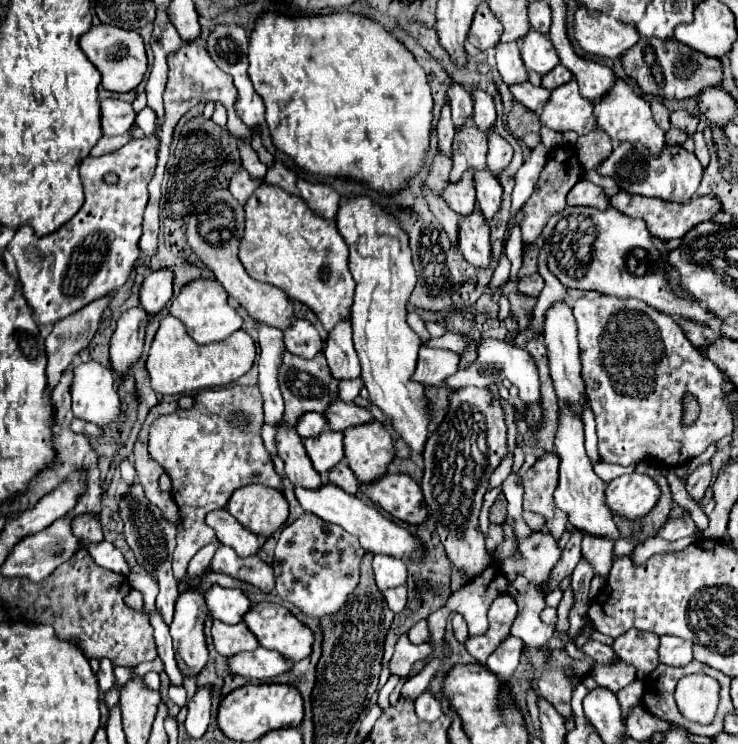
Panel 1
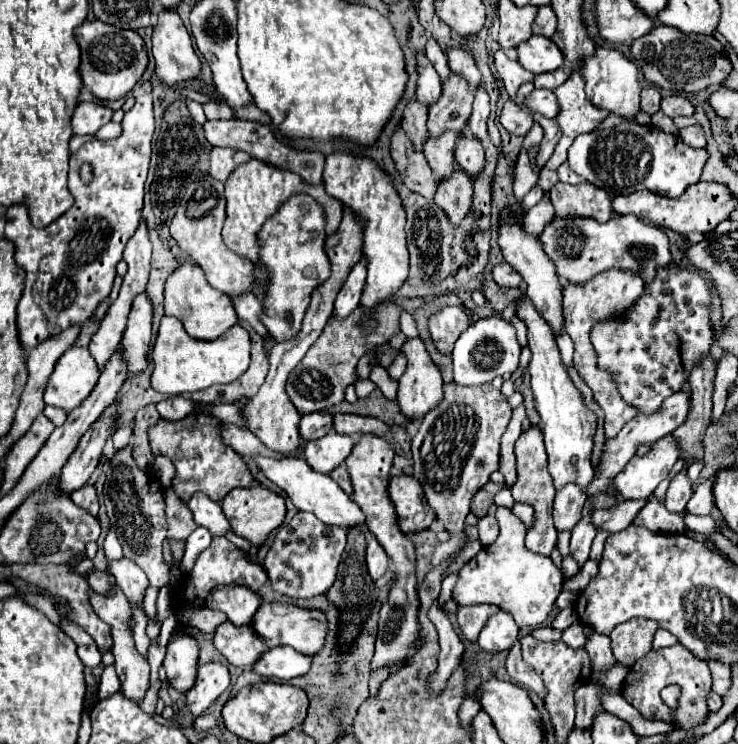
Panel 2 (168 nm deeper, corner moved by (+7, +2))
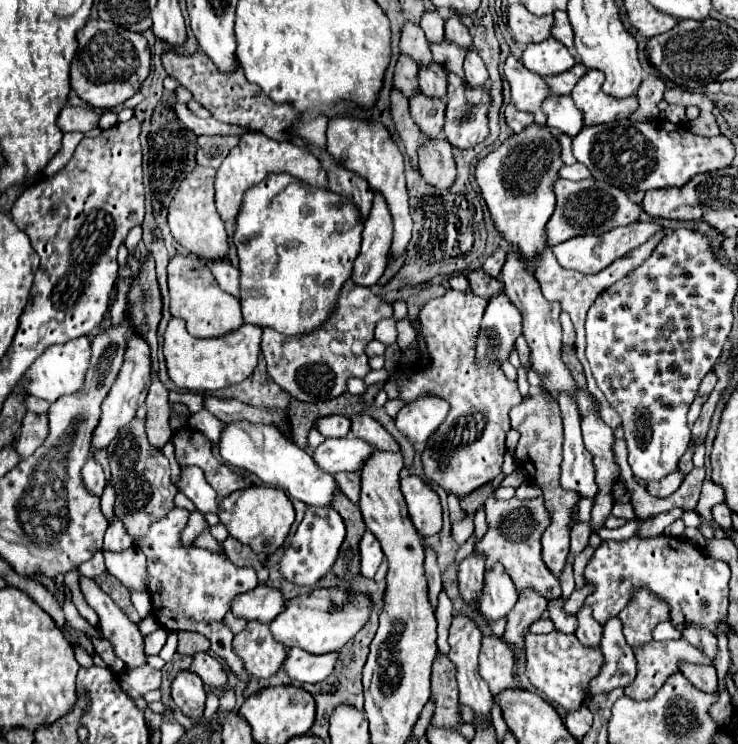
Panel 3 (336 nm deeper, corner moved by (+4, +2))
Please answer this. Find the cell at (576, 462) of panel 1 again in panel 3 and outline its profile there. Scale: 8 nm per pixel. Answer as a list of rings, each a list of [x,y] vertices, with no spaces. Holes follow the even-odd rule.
[[[508,250],[506,254],[506,262],[504,268],[500,272],[500,278],[504,282],[504,292],[508,294],[508,298],[512,300],[512,304],[522,312],[524,318],[524,336],[532,348],[532,368],[538,370],[544,376],[544,384],[542,388],[548,390],[550,394],[558,394],[560,390],[568,392],[570,396],[574,396],[574,388],[576,382],[572,378],[572,374],[568,372],[568,368],[564,366],[564,362],[560,360],[560,348],[562,348],[562,334],[560,334],[560,304],[558,302],[548,302],[542,292],[540,292],[540,284],[536,282],[536,278],[532,274],[528,274],[528,266],[522,260],[522,256],[514,250]]]

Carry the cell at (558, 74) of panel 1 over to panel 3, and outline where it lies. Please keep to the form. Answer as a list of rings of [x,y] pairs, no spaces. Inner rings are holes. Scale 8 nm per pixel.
[[[576,64],[572,70],[566,70],[564,74],[554,74],[552,78],[546,78],[550,90],[554,96],[564,96],[570,94],[576,82],[586,74],[586,68],[582,64]]]

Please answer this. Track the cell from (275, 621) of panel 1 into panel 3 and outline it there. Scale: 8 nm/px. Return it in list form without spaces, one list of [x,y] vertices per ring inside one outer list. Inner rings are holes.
[[[316,588],[306,596],[296,596],[286,602],[286,610],[270,622],[272,634],[278,642],[292,648],[298,646],[312,654],[336,652],[348,644],[356,632],[368,622],[372,610],[372,600],[362,592],[346,592],[338,588]]]

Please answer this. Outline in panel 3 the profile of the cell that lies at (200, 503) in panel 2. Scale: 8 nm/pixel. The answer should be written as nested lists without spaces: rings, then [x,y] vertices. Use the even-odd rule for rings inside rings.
[[[180,466],[180,478],[176,482],[178,492],[194,502],[194,506],[202,512],[218,514],[218,496],[214,488],[206,482],[204,472],[198,466]]]

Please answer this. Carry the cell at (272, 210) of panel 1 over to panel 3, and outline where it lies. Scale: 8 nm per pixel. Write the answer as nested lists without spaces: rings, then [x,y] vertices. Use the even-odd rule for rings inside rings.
[[[246,132],[240,136],[240,142],[228,152],[224,162],[216,170],[214,202],[216,202],[216,210],[222,216],[222,220],[234,220],[240,210],[240,198],[242,198],[244,190],[248,186],[254,186],[256,182],[264,180],[264,174],[268,174],[272,170],[286,170],[288,174],[292,174],[312,186],[318,186],[318,188],[328,186],[326,174],[324,174],[320,162],[308,150],[302,150],[300,146],[296,146],[292,142],[276,142],[260,132]]]

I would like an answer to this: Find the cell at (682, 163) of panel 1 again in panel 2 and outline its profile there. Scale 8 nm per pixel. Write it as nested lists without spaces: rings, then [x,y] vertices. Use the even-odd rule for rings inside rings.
[[[623,122],[601,132],[581,134],[569,148],[571,168],[611,196],[647,188],[649,192],[667,198],[679,198],[687,186],[699,182],[707,158],[707,150],[691,148],[679,136],[667,136],[655,126],[641,126],[635,122]]]

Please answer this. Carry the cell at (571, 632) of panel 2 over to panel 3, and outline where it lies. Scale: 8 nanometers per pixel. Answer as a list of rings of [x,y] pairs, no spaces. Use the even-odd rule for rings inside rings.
[[[552,598],[548,600],[548,614],[550,614],[550,620],[554,622],[556,630],[564,630],[564,634],[574,634],[576,632],[576,616],[564,612],[564,604],[566,598]]]

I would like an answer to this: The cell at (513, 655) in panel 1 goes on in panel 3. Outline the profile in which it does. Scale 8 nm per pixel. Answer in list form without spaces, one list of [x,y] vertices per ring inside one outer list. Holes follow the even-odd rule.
[[[502,564],[486,570],[484,574],[484,588],[482,588],[482,614],[498,620],[504,618],[518,600],[518,590],[512,578],[506,574]]]

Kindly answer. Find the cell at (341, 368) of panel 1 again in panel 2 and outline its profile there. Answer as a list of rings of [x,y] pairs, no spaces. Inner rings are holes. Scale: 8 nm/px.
[[[357,262],[353,266],[349,278],[345,280],[343,288],[339,290],[335,304],[333,304],[333,316],[337,320],[345,320],[355,308],[357,308],[357,298],[361,298],[361,286],[365,284],[365,266]]]

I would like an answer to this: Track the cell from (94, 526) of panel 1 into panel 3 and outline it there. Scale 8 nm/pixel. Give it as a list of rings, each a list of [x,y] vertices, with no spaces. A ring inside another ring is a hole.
[[[88,458],[88,462],[84,464],[82,478],[84,478],[84,484],[88,486],[88,490],[92,490],[92,494],[102,496],[102,490],[104,490],[104,484],[106,484],[106,476],[104,476],[102,466],[94,458]]]

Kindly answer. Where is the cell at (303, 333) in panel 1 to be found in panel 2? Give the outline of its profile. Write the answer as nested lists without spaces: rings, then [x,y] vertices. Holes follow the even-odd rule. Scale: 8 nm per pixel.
[[[293,196],[273,218],[271,222],[265,222],[263,230],[261,230],[261,260],[263,260],[263,268],[269,274],[269,286],[267,286],[267,296],[263,300],[265,306],[265,314],[263,314],[263,322],[267,326],[267,330],[271,332],[271,336],[275,338],[275,342],[287,342],[291,338],[295,338],[301,332],[301,322],[303,322],[303,314],[309,306],[309,298],[311,292],[317,284],[321,284],[323,280],[327,280],[327,276],[331,274],[329,270],[329,258],[323,250],[325,246],[325,212],[321,210],[321,206],[317,206],[317,202],[313,202],[313,198],[309,196]]]

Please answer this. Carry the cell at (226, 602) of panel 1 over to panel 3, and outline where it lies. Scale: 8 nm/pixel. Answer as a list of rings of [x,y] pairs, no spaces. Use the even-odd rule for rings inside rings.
[[[260,584],[248,594],[236,598],[236,602],[232,602],[232,612],[248,620],[272,622],[280,612],[284,612],[284,602],[286,598],[280,590]]]

